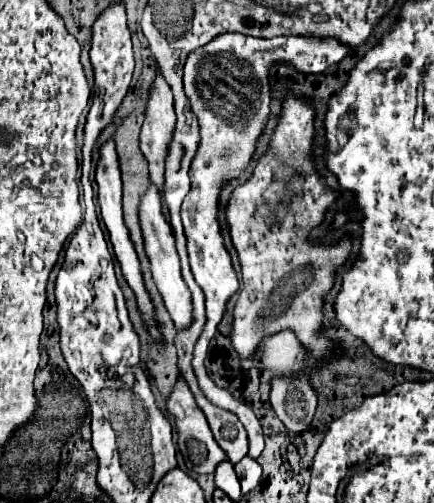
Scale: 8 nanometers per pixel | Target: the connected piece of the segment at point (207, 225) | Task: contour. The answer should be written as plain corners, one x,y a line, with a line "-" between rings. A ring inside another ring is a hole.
223,33
219,37
215,37
211,43
207,43
205,47
199,47
197,51
193,51
187,57
185,63
185,75
183,75
183,83
185,83
185,93
191,101
191,109
195,111
197,119
199,119
199,127
201,127
201,145
199,151
191,163
191,191
187,193
185,201
183,201
183,209
181,209
181,219
183,219
183,227
185,227
185,235
187,235
187,249
189,249
189,261
191,261
191,271
195,275
195,281
199,283
199,287
205,293
205,305
207,305
207,323
203,329
203,335
199,337
197,345
195,345
195,357
193,357
193,369
195,375
199,379
199,387
203,389
203,393
207,395
207,399
211,399
211,403
215,403
217,407
223,407
231,413
235,413
239,417
239,421
245,425
247,435
249,435
249,457
257,459
263,451
263,431
261,431
261,423
255,417
255,413
241,401
237,401
227,389
217,387
207,371
205,371
205,357
207,357
207,349
209,343
213,339
213,335
217,333
217,325
221,323
223,315
225,315
225,307
227,301
231,299
231,295
239,289
239,279
237,273
233,269
231,263
231,255
227,251
227,247
223,245
223,237
221,237
221,225
219,225
219,193
223,189
225,183
229,183
231,179
239,179
245,169
249,167
255,149
257,149
257,141
263,135
263,129
267,125
269,119
269,97
271,97
271,85
269,85
269,73
271,67
275,63
287,63
293,69
301,71
301,73
321,73
325,71
329,65
339,63
345,55
349,53
349,47
341,45
337,39
309,39
309,37
273,37
273,39
257,39
257,37
247,37
241,33

